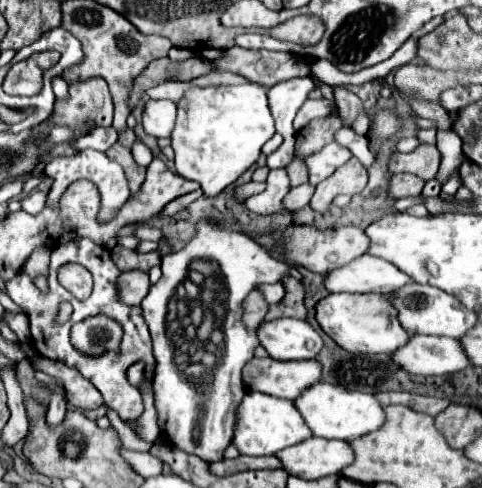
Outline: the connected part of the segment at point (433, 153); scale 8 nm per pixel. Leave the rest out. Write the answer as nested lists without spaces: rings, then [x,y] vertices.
[[[419,146],[417,150],[409,152],[409,154],[395,154],[389,168],[391,172],[411,172],[417,174],[425,180],[431,180],[437,170],[439,170],[439,162],[441,162],[441,152],[435,146]]]

